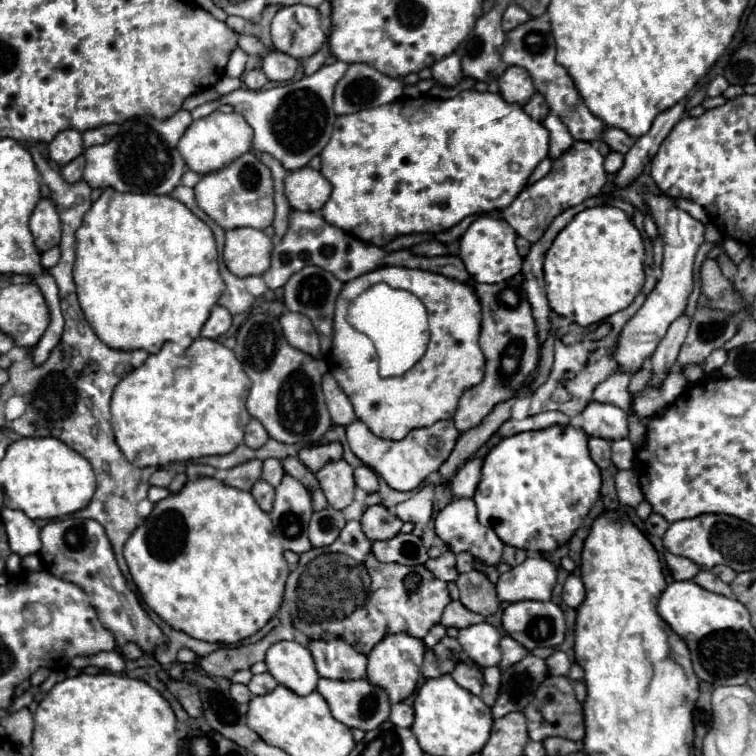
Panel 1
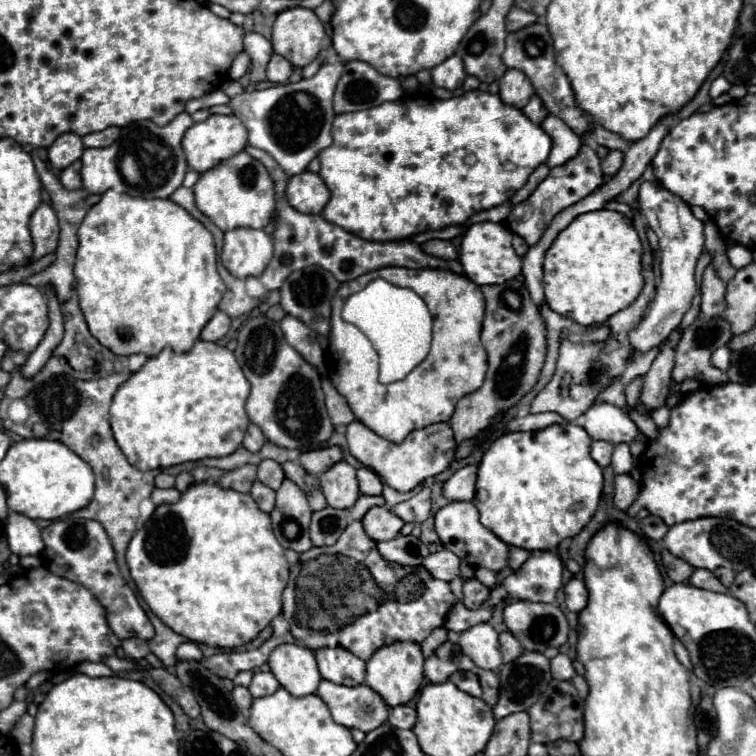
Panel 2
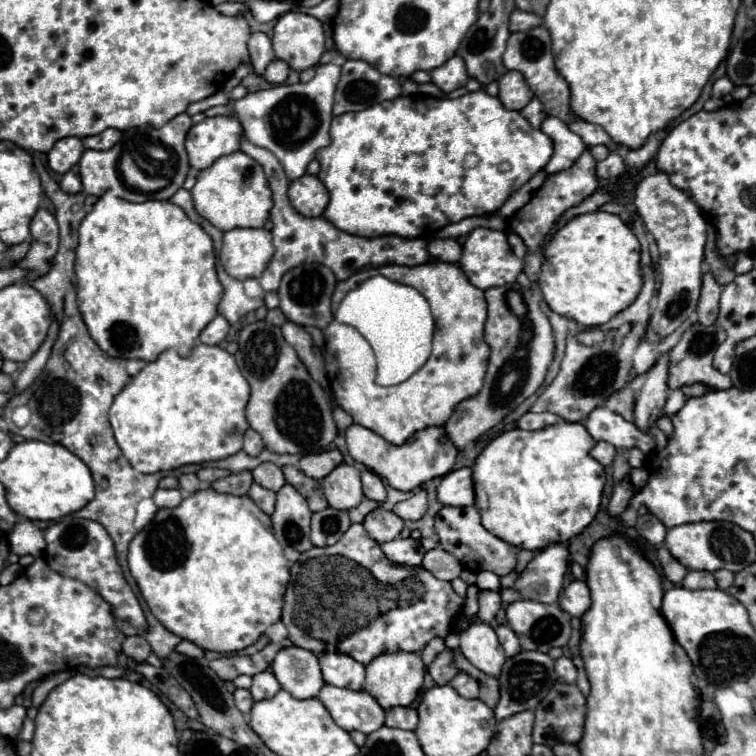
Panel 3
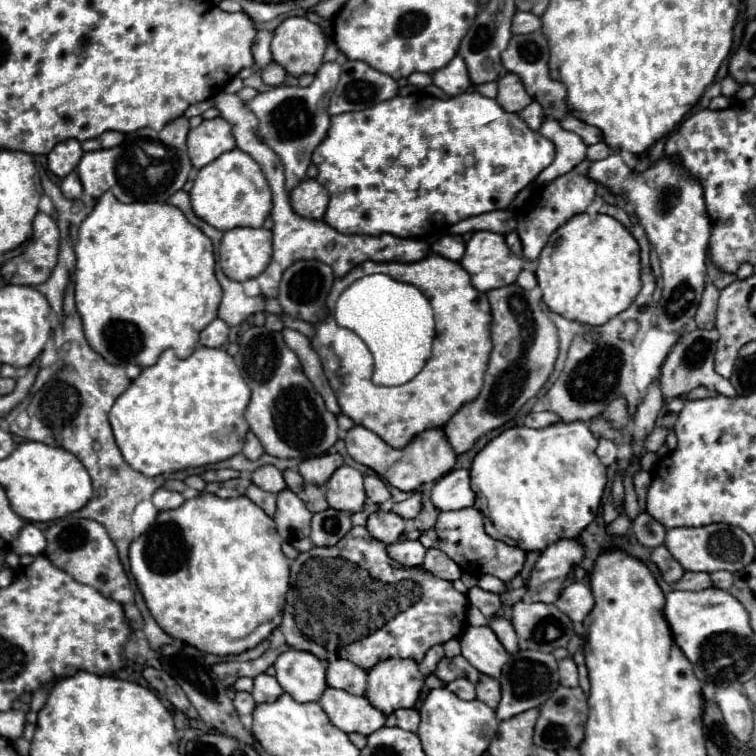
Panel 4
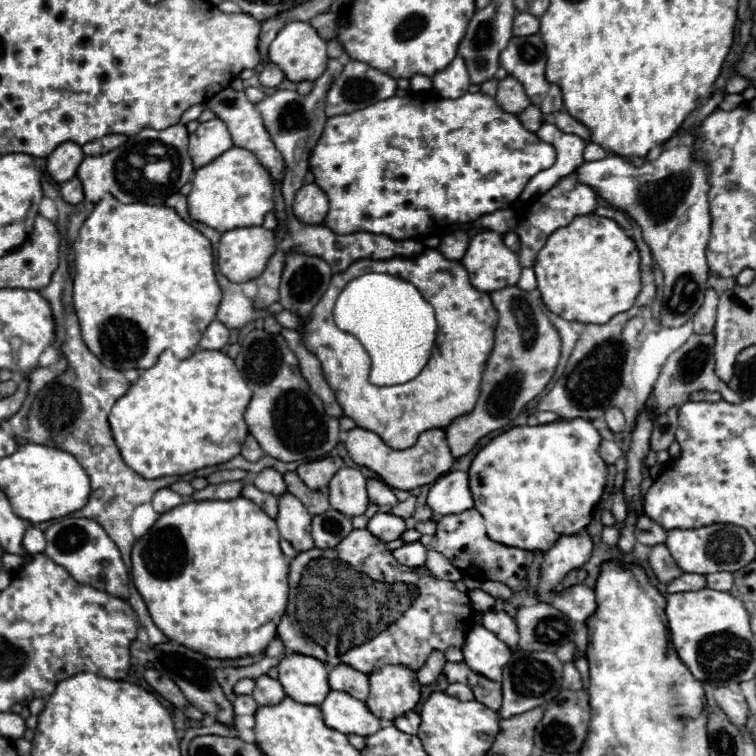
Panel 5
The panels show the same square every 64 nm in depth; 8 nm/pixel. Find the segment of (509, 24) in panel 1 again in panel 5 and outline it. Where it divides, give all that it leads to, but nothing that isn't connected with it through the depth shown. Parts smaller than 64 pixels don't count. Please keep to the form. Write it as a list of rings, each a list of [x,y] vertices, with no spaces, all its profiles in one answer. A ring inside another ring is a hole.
[[[520,12],[514,18],[514,36],[532,36],[540,28],[540,20],[528,12]]]

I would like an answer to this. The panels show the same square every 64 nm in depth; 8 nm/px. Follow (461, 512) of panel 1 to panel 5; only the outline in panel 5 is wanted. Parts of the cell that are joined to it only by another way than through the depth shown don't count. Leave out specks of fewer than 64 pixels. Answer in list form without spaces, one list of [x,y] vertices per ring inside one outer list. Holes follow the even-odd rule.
[[[474,508],[466,510],[464,514],[450,514],[448,518],[438,520],[434,550],[440,552],[444,558],[448,558],[450,564],[456,566],[464,576],[476,578],[480,582],[496,580],[510,588],[520,586],[520,582],[528,576],[528,568],[532,566],[532,560],[534,560],[534,552],[504,546],[490,540],[484,530],[484,520],[480,512]]]

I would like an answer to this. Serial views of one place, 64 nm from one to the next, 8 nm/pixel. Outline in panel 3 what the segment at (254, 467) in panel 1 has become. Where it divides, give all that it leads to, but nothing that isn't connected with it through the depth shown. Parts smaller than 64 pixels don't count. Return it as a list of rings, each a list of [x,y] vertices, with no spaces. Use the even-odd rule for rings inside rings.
[[[244,472],[244,474],[230,474],[228,478],[222,478],[222,480],[216,480],[212,484],[212,488],[220,494],[234,494],[234,496],[242,496],[248,492],[252,484],[252,474],[250,472]]]

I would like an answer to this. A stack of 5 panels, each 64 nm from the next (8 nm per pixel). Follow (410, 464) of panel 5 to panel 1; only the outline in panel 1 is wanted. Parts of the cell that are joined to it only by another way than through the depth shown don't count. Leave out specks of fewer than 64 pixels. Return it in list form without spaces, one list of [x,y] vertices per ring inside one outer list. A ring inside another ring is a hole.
[[[356,420],[350,426],[346,426],[346,436],[348,436],[348,444],[352,452],[368,468],[372,468],[380,478],[384,478],[390,488],[408,492],[408,490],[416,490],[432,472],[440,470],[440,466],[446,462],[446,458],[454,450],[460,434],[454,428],[452,420],[440,420],[432,426],[416,428],[406,438],[394,442],[394,440],[384,440],[384,438],[374,436],[364,422]]]

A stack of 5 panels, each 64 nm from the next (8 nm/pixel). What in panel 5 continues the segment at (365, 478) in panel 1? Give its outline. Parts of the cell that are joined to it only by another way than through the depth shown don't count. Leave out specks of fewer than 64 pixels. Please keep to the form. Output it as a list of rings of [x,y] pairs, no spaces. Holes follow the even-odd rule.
[[[368,480],[368,498],[372,504],[378,504],[378,506],[396,506],[398,504],[398,498],[394,496],[392,488],[386,486],[382,480]]]

